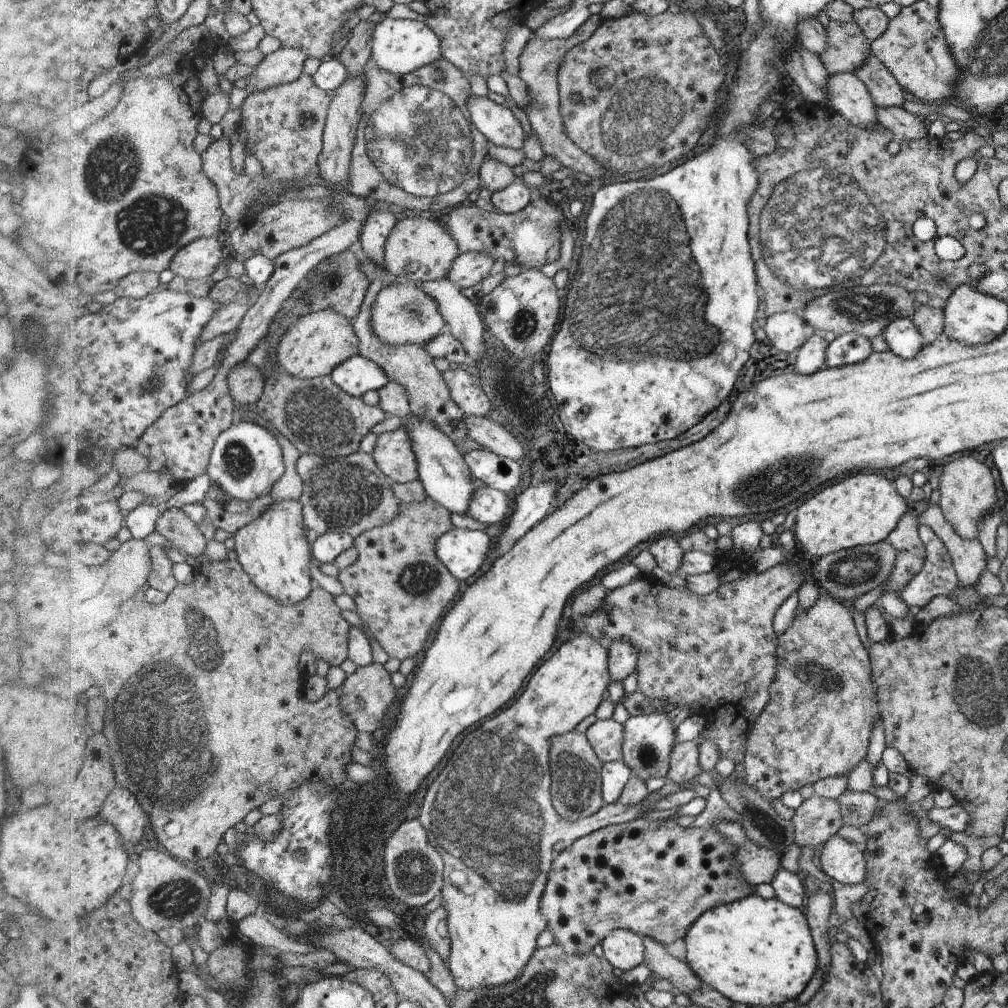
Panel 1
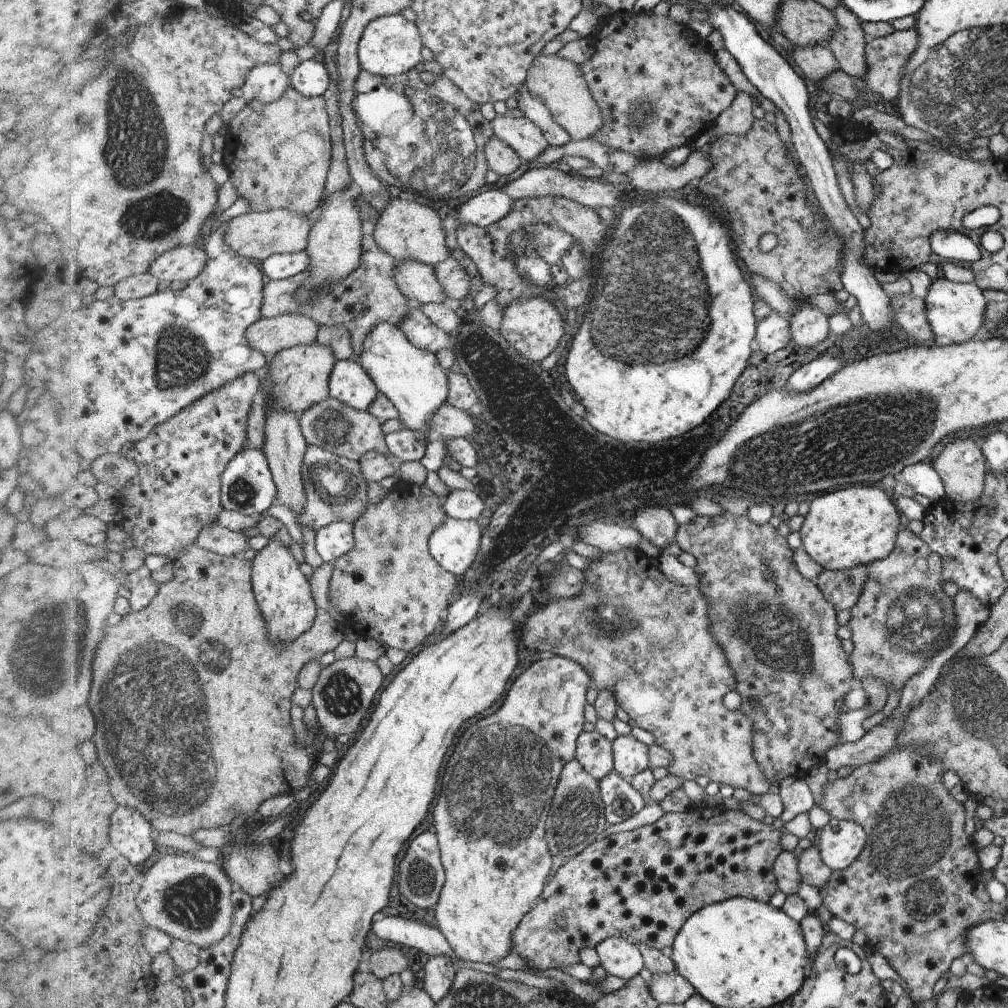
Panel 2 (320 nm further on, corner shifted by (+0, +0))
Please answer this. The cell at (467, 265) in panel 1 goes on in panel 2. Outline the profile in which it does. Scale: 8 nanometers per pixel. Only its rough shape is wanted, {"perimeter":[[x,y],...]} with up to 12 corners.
{"perimeter":[[452,256],[433,269],[448,303],[468,294],[469,277]]}

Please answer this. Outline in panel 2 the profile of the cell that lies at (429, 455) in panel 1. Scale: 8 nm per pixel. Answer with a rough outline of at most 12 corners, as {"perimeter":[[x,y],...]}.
{"perimeter":[[398,325],[369,332],[355,360],[404,428],[429,424],[448,371]]}

